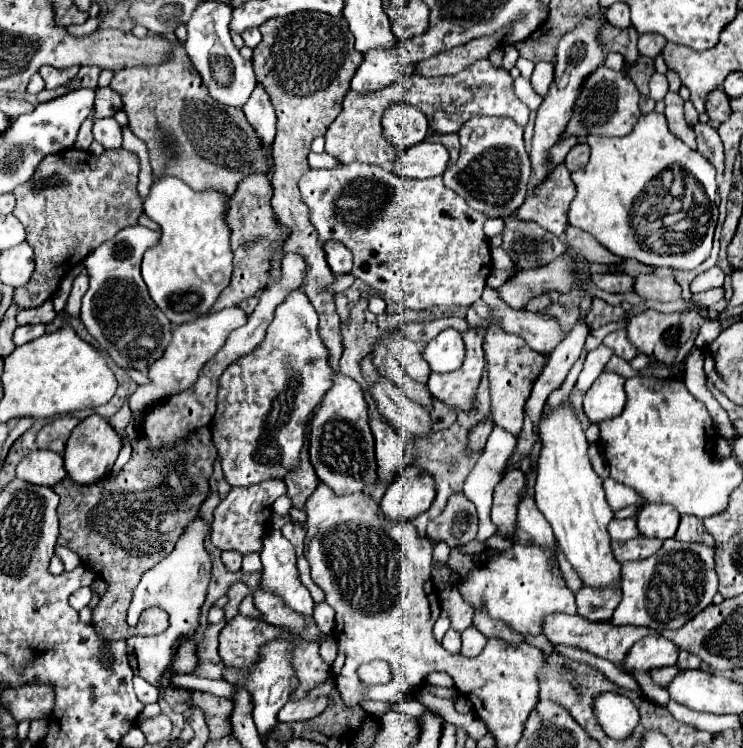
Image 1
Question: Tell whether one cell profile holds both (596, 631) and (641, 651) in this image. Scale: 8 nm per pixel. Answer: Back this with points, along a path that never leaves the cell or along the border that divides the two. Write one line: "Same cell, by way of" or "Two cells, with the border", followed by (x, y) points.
Two cells, with the border (618, 666), (626, 658), (628, 650), (636, 642), (655, 633)

